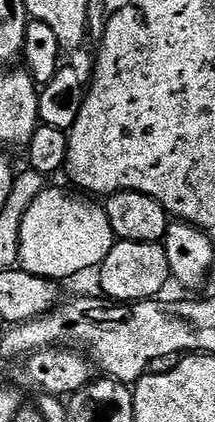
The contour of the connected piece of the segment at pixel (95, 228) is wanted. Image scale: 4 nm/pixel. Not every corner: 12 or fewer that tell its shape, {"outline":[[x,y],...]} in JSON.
{"outline":[[47,186],[23,216],[18,267],[63,282],[116,244],[106,209]]}

